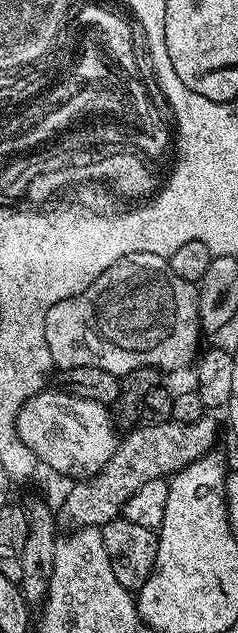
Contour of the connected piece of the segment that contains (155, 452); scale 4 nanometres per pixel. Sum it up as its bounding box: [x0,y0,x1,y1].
[56,415,220,527]

